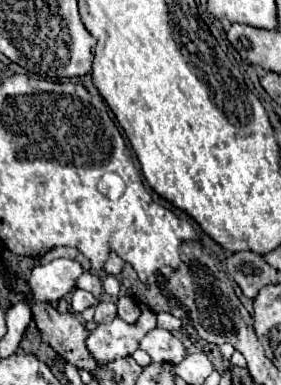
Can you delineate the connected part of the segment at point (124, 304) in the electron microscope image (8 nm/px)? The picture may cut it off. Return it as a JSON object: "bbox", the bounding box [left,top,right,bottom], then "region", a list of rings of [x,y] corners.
{"bbox":[118,295,140,321],"region":[[[124,295],[124,297],[118,299],[118,315],[120,315],[124,321],[136,321],[138,313],[140,313],[140,307],[136,305],[136,301],[134,301],[132,297]]]}

